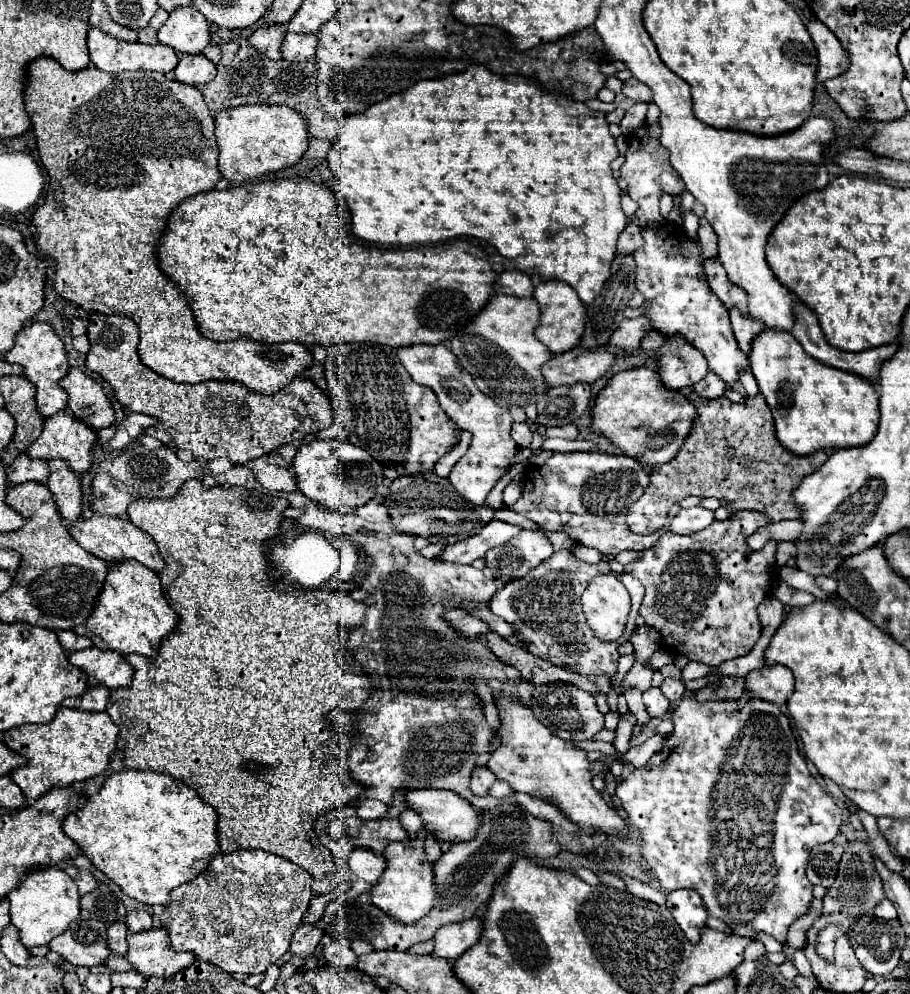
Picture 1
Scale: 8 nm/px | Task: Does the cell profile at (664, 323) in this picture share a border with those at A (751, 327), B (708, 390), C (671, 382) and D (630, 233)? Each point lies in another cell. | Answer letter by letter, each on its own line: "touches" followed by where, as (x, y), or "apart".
A: touches (735, 336)
B: touches (719, 377)
C: touches (693, 347)
D: touches (643, 241)

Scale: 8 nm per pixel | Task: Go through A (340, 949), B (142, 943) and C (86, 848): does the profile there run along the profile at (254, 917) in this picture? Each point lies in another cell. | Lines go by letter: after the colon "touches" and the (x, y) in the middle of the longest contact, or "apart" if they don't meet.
A: apart
B: touches (175, 950)
C: touches (193, 878)

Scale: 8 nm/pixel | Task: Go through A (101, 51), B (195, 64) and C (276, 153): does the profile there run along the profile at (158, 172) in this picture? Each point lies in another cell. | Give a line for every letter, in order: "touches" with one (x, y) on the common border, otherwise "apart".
A: touches (128, 70)
B: touches (183, 83)
C: touches (217, 145)

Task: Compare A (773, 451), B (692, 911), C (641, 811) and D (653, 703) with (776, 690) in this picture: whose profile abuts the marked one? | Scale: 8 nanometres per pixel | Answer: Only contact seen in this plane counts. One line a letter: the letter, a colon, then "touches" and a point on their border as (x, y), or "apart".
A: apart
B: apart
C: touches (765, 702)
D: apart

